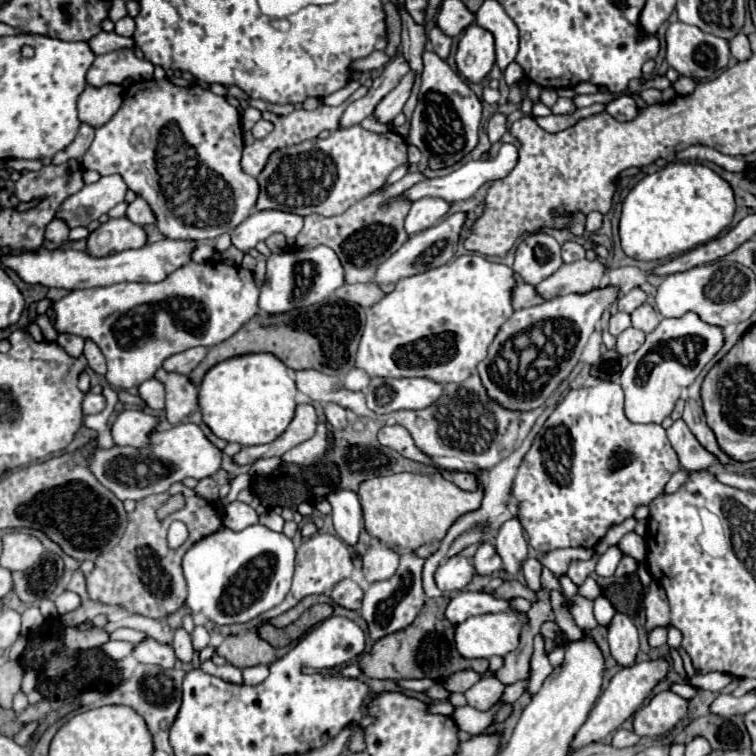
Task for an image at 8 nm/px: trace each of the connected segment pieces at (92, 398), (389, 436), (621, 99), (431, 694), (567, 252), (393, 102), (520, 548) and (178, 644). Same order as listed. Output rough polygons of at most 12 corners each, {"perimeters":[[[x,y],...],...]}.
{"perimeters":[[[84,394],[82,412],[102,412],[102,394]],[[384,426],[378,440],[410,460],[428,462],[408,430]],[[620,94],[606,104],[612,118],[624,122],[636,116],[632,96]],[[440,682],[424,690],[432,700],[446,700],[451,692]],[[578,242],[562,246],[562,260],[574,262],[584,258],[584,246]],[[414,72],[400,80],[374,110],[382,124],[402,112],[414,86]],[[518,518],[500,526],[494,546],[504,572],[518,574],[528,554]],[[184,628],[174,634],[176,658],[188,664],[194,656],[192,640]]]}

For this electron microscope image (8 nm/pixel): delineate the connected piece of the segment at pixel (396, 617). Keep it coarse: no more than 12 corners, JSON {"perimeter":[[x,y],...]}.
{"perimeter":[[400,556],[390,580],[366,590],[372,640],[408,628],[426,600],[422,558]]}

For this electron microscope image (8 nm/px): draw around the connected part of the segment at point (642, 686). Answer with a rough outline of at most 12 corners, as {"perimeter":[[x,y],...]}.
{"perimeter":[[666,660],[622,668],[570,750],[606,738],[666,676]]}

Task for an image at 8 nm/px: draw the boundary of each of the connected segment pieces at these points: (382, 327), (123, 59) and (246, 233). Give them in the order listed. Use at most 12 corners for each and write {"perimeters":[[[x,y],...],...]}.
{"perimeters":[[[480,254],[366,310],[356,368],[460,384],[512,316]],[[130,48],[96,56],[90,86],[150,80],[154,64]],[[280,210],[252,212],[230,238],[248,252],[282,232],[292,246],[302,216]]]}

